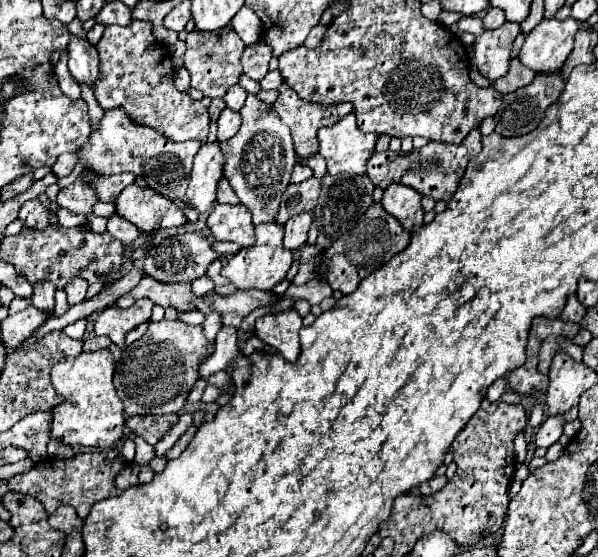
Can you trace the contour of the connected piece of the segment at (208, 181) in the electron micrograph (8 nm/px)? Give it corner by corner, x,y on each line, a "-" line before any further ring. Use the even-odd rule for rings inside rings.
219,141
203,143
193,161
193,171
189,179
187,197
195,205
199,213
211,209
215,205
215,193
219,181
223,179
225,155
219,149

